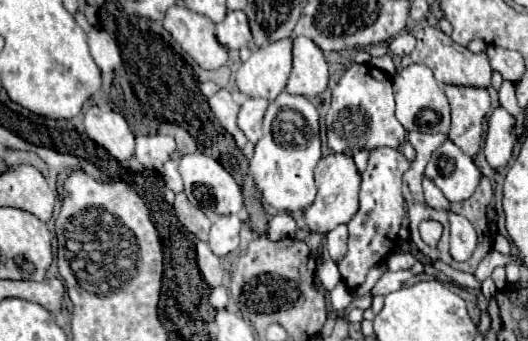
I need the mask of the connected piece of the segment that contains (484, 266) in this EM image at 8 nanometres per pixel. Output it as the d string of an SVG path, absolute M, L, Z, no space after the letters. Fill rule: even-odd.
M491 251L491 253L479 263L479 267L477 267L477 271L475 271L475 277L477 277L479 281L485 281L497 265L507 265L507 263L511 263L511 255L501 255L501 253L497 253L497 251Z

